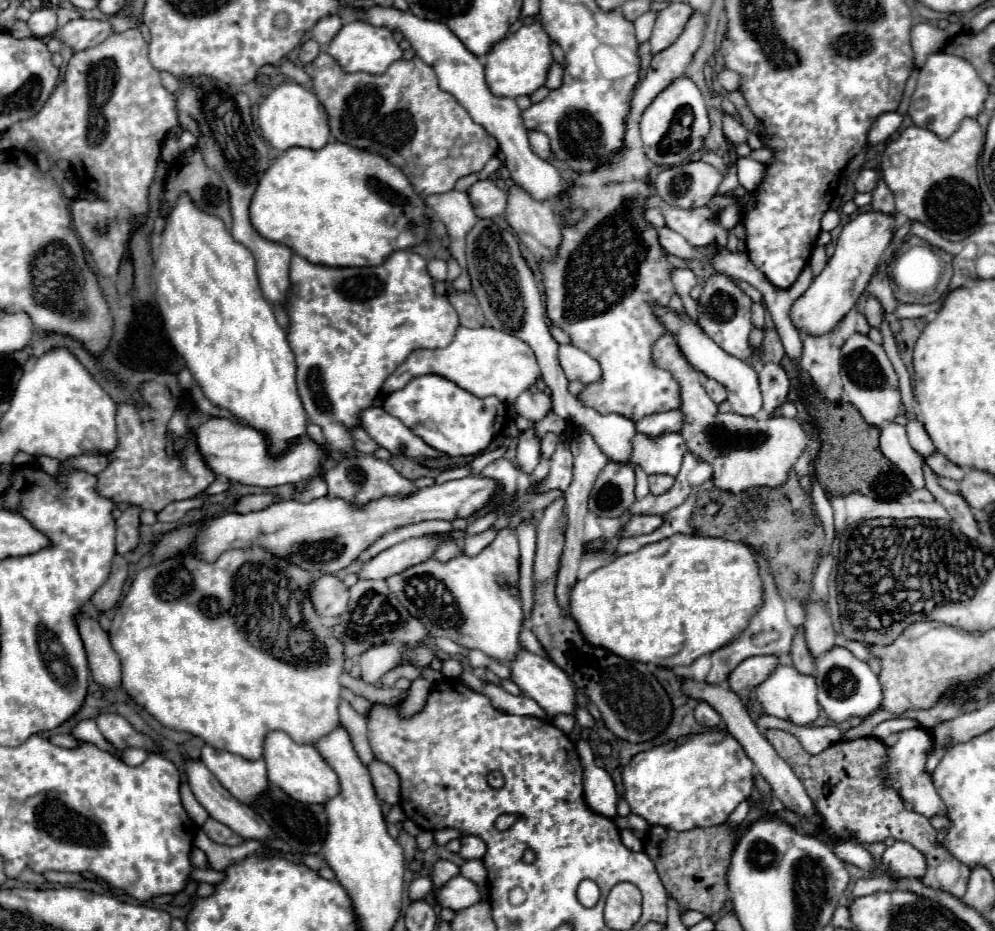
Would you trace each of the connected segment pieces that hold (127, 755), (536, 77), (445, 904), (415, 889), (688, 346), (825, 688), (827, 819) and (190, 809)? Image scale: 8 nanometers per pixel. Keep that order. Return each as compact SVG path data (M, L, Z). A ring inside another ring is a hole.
M128 748L128 750L122 750L120 758L128 766L138 766L138 764L142 764L148 758L148 752L144 748Z
M532 22L528 26L522 26L508 38L494 44L494 48L486 54L486 82L490 90L496 96L506 98L518 98L518 96L530 96L534 90L544 86L548 66L554 62L552 58L552 38L548 38L546 30L540 22Z
M462 874L450 878L436 894L436 902L442 908L462 910L486 898L486 890L480 890L472 880L464 878Z
M414 878L408 888L408 894L410 894L410 900L424 900L431 890L432 880L430 878Z
M654 304L654 310L656 314L660 316L664 328L668 334L676 336L678 340L678 346L680 350L684 352L686 360L692 364L692 368L700 370L704 376L708 378L714 378L718 380L720 384L726 386L728 390L728 402L732 404L732 410L736 414L742 414L742 416L756 416L758 410L762 408L762 396L760 396L760 388L758 388L758 376L756 376L756 370L746 364L744 360L740 358L732 358L730 354L726 354L720 346L716 346L714 340L710 340L710 336L700 330L686 314L678 314L674 310L670 310L668 306L658 306Z
M834 646L828 654L820 654L814 658L816 664L816 688L818 688L818 702L824 712L834 722L844 722L846 718L870 716L882 704L882 688L878 676L870 670L868 664L858 660L850 650Z
M766 730L764 736L774 746L774 750L778 752L778 756L784 758L792 766L794 774L800 778L802 786L806 788L806 794L814 802L814 810L820 816L820 826L810 828L812 836L816 836L818 840L850 840L850 838L854 838L856 842L862 842L862 844L864 842L882 842L886 838L908 842L916 850L920 850L924 854L926 862L928 862L924 886L932 886L934 890L944 890L944 892L952 894L954 898L962 898L964 896L966 886L968 886L968 878L970 878L970 868L964 866L964 864L960 864L954 856L950 856L944 846L936 844L938 832L930 826L928 818L922 816L922 814L916 814L914 810L908 810L906 804L896 794L896 790L892 790L892 786L888 786L884 782L882 772L880 772L880 764L884 764L884 758L888 758L884 742L880 742L878 738L872 738L872 736L868 736L868 738L856 738L856 740L840 740L840 742L830 744L826 750L822 750L822 754L812 756L812 754L808 754L802 748L802 744L798 742L798 738L794 738L792 734L788 734L784 730ZM948 864L956 866L954 870L958 870L958 880L942 880L940 878L942 870L946 870Z
M182 784L182 804L184 804L184 810L188 812L188 816L190 816L198 826L202 826L202 824L206 822L208 812L200 806L200 802L196 802L196 798L194 798L194 794L190 792L188 784Z

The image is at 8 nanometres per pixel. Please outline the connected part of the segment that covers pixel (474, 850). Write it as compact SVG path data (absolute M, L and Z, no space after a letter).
M462 836L462 848L460 848L460 856L464 860L482 860L482 856L486 854L486 844L476 838L476 836Z

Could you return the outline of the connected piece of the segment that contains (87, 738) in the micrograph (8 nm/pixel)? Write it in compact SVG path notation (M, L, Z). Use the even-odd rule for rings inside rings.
M92 718L80 720L76 726L72 726L70 736L74 736L78 742L88 742L88 744L98 746L100 750L112 752L112 744L100 734L100 730L98 730L98 726L96 726L96 722Z

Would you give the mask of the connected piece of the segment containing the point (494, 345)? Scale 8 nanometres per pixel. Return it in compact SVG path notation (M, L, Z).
M460 326L456 330L454 340L444 346L444 348L434 348L434 350L416 350L408 356L404 364L400 364L394 374L390 374L382 386L384 394L396 392L404 388L412 378L416 376L426 376L426 374L438 374L466 392L484 398L484 396L496 396L504 404L512 404L516 396L536 384L540 376L538 362L534 358L532 348L522 342L520 338L506 334L496 328L464 328Z

